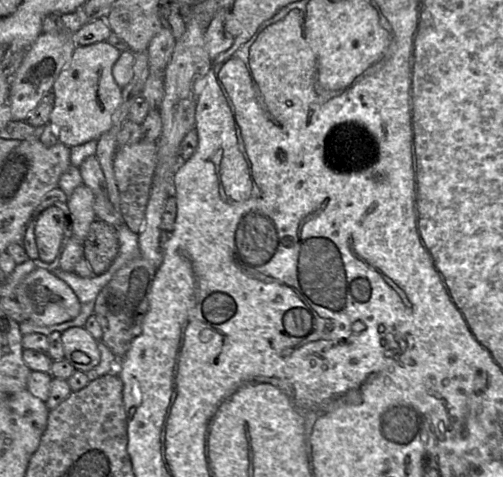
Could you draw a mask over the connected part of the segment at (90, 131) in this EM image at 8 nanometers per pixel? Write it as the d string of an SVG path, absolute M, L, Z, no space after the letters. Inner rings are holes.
M103 41L78 46L53 84L55 102L50 123L57 132L59 142L70 147L78 146L100 136L112 127L113 115L122 101L122 89L116 83L112 70L121 51Z

